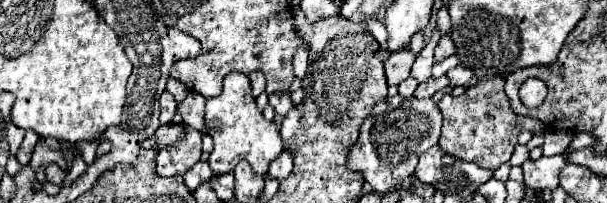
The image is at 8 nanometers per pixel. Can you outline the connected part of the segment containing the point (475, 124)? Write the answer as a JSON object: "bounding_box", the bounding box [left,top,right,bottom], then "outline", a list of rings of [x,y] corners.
{"bounding_box":[438,76,544,170],"outline":[[[502,76],[484,78],[484,80],[476,82],[472,88],[468,88],[458,98],[452,98],[450,94],[446,94],[438,102],[438,108],[444,118],[442,136],[438,142],[440,148],[460,160],[476,162],[488,170],[496,170],[504,162],[510,160],[514,146],[518,144],[520,130],[528,128],[528,130],[534,130],[536,134],[544,132],[544,126],[540,124],[540,120],[534,120],[528,116],[518,116],[512,112],[512,108],[508,104],[508,96],[504,94]]]}

